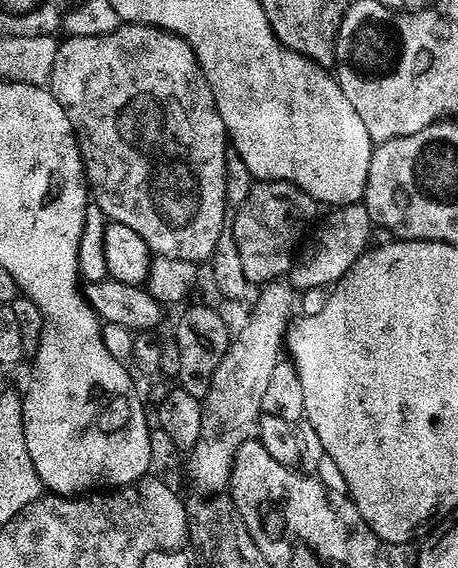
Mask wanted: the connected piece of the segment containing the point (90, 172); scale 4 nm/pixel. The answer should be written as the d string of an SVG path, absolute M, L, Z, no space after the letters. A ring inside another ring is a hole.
M123 24L115 32L111 32L107 36L67 38L59 44L59 49L56 52L56 60L53 62L51 79L49 81L49 91L55 101L61 106L61 110L65 110L67 121L71 124L71 131L75 133L75 139L79 141L79 156L83 160L83 175L87 181L89 196L93 201L94 207L98 208L108 221L120 224L121 226L127 226L129 230L133 230L138 234L147 243L147 247L151 249L156 257L164 256L173 260L184 260L194 265L198 265L200 263L199 260L210 261L219 242L219 235L221 235L225 227L222 212L223 199L227 196L227 152L229 156L229 137L227 128L221 122L218 110L216 110L214 103L209 99L208 89L205 87L205 81L200 73L199 64L195 60L193 53L191 53L191 47L188 44L184 44L178 36L173 36L170 32L162 32L159 28L148 28L145 24Z

